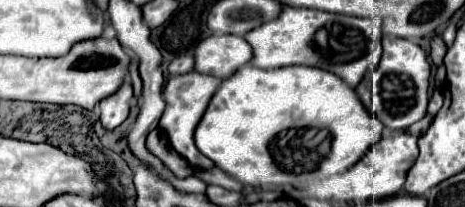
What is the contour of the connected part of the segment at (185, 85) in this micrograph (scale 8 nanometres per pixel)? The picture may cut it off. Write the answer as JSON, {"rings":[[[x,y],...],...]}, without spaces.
{"rings":[[[187,72],[187,74],[179,74],[179,76],[171,76],[165,82],[163,88],[163,96],[165,96],[165,112],[159,120],[159,128],[167,132],[167,138],[171,142],[171,146],[195,168],[213,168],[213,164],[197,150],[195,140],[193,140],[193,132],[197,122],[201,120],[211,96],[215,94],[215,90],[219,88],[219,80],[213,76],[205,76],[199,72]]]}

